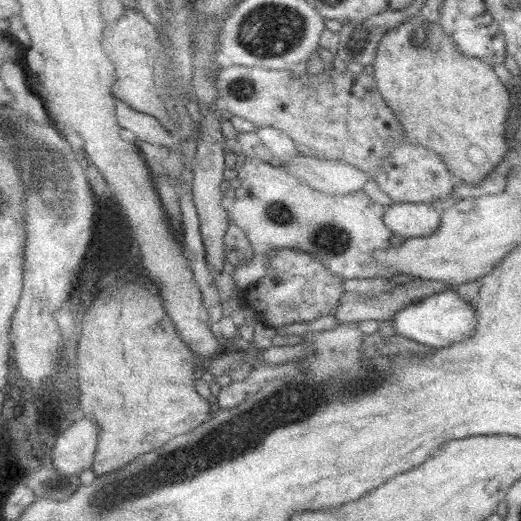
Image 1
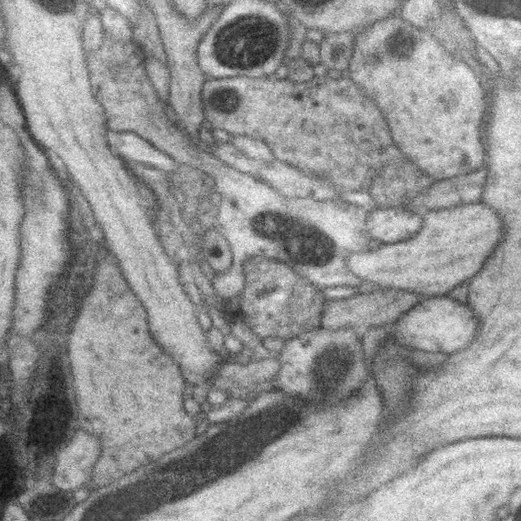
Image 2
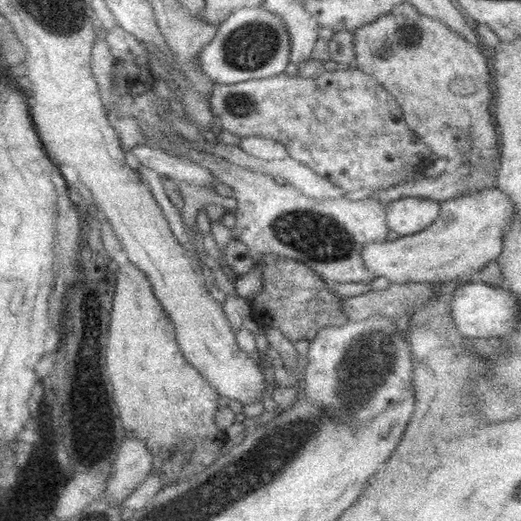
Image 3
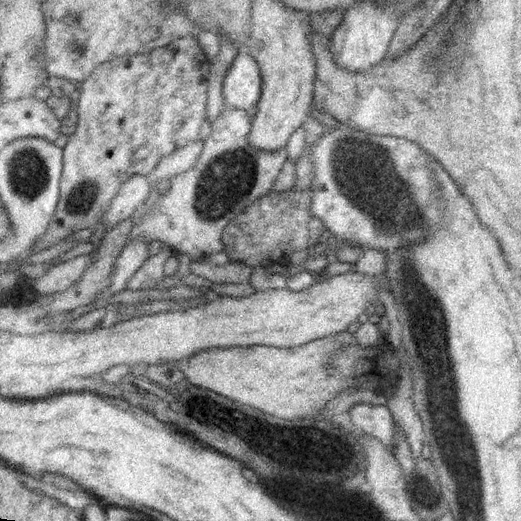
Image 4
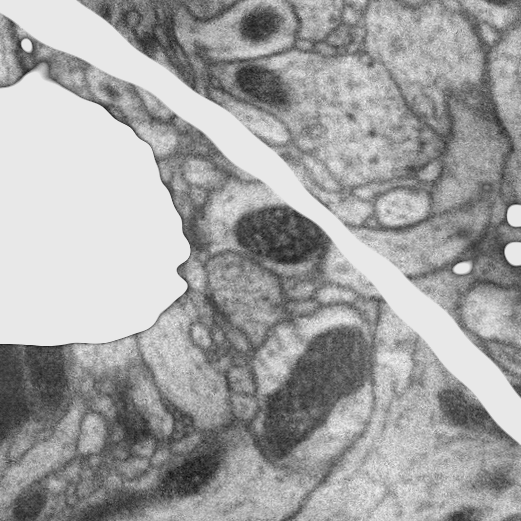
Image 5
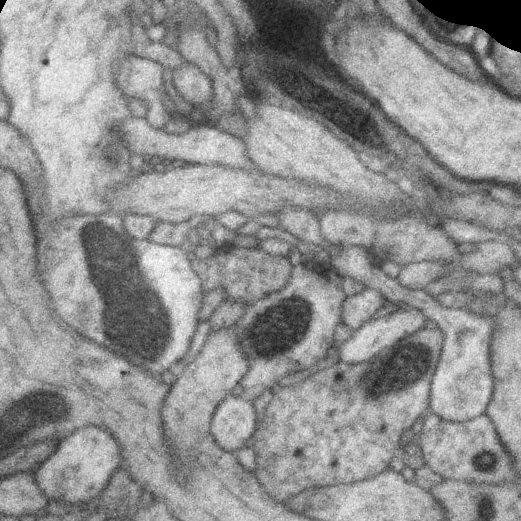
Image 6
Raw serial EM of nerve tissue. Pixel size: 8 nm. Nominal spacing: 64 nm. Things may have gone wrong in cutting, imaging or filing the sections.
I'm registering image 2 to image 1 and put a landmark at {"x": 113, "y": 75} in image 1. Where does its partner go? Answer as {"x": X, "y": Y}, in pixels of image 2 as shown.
{"x": 95, "y": 93}

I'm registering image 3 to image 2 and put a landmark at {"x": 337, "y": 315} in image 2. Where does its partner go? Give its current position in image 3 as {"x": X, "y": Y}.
{"x": 369, "y": 310}

